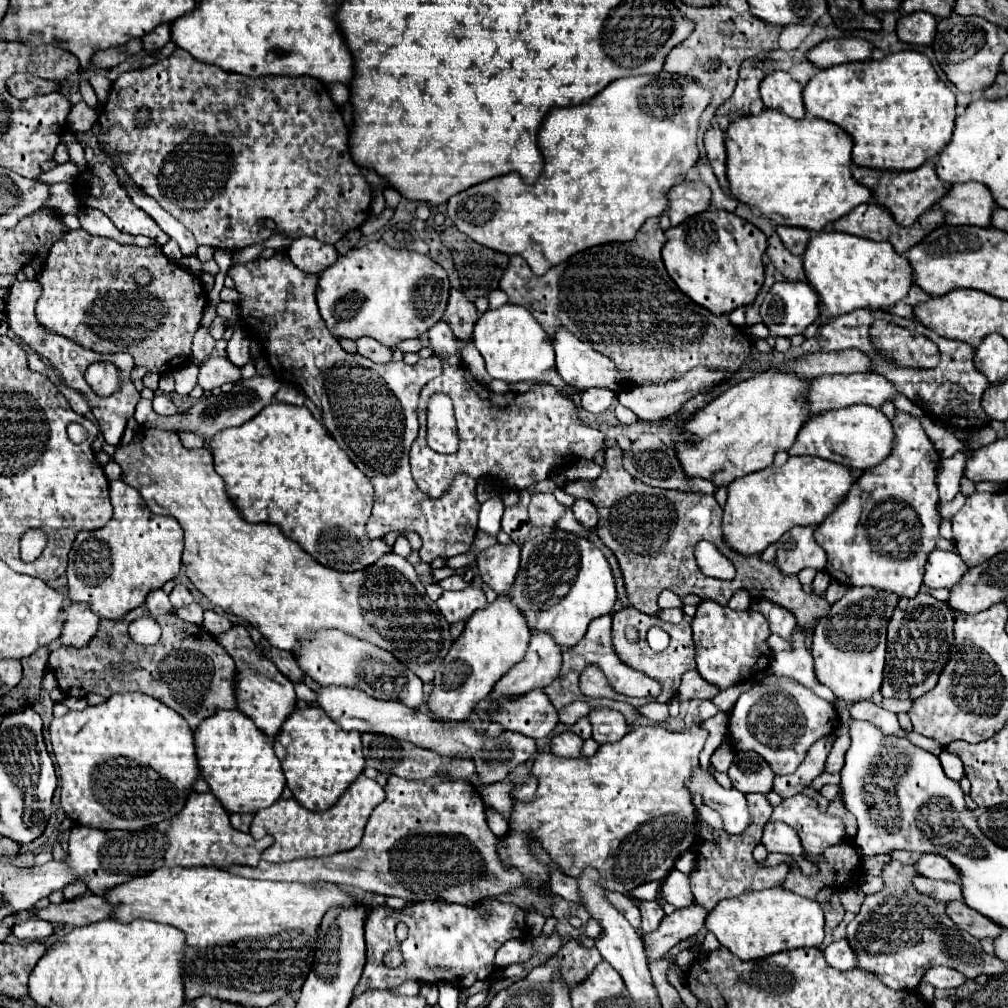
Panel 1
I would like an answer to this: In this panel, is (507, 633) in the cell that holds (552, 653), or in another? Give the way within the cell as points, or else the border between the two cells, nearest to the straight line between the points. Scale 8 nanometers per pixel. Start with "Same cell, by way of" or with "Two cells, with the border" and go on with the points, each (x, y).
Two cells, with the border (503, 675), (506, 675), (507, 671), (510, 671), (514, 666), (518, 665), (519, 661), (524, 659), (533, 631)

